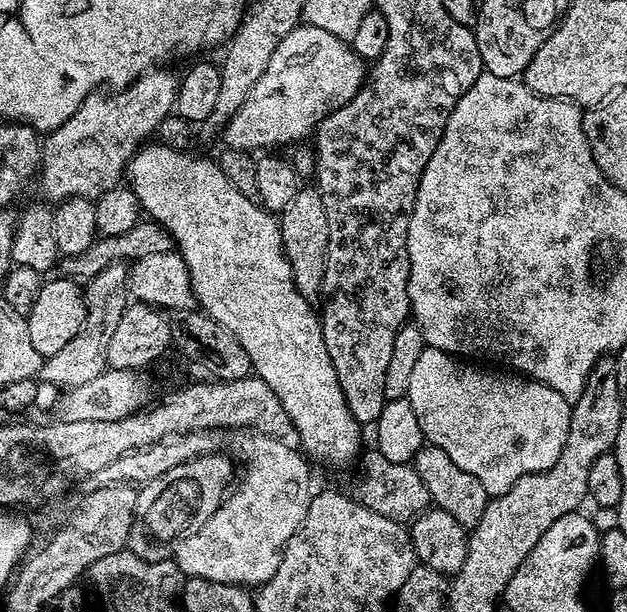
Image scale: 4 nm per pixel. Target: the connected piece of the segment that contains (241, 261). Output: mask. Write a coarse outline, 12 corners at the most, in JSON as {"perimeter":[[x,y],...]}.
{"perimeter":[[143,144],[141,212],[315,462],[364,429],[279,218],[217,160]]}

